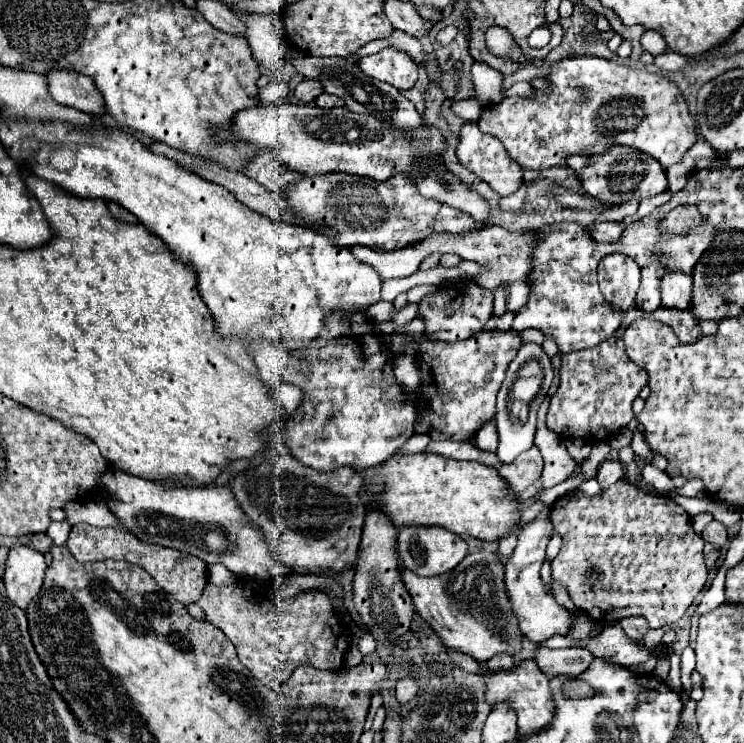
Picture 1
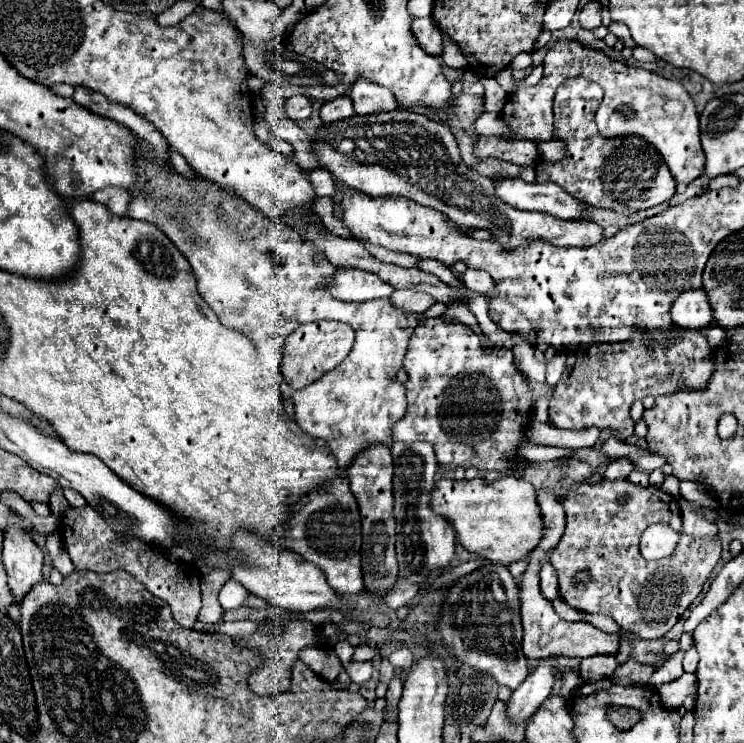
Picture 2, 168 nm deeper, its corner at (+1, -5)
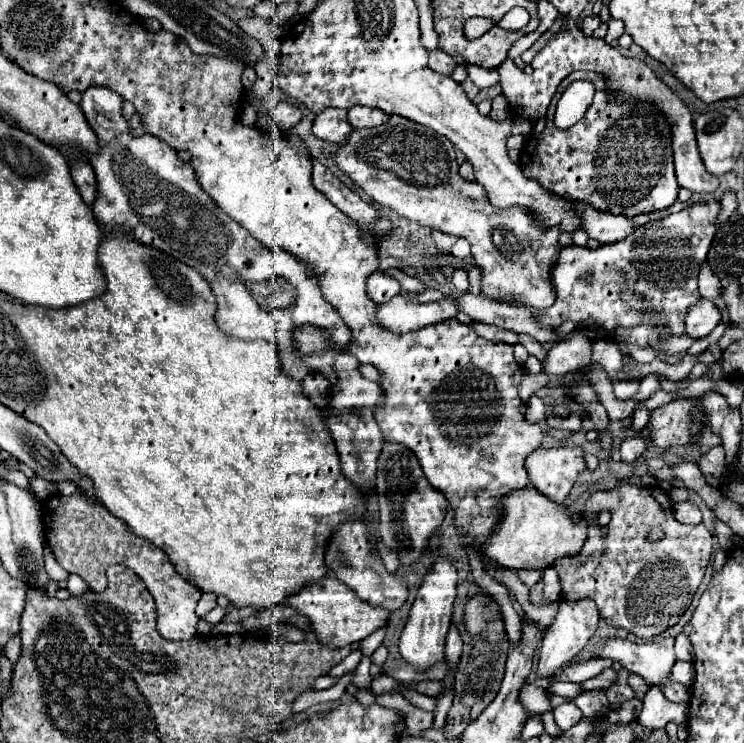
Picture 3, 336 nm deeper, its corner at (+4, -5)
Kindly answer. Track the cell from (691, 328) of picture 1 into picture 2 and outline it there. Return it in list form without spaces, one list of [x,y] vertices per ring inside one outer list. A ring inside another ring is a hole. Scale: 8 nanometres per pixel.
[[[682,330],[682,340],[670,348],[654,350],[646,340],[650,334],[636,332],[630,342],[596,344],[570,354],[566,370],[550,398],[550,420],[556,428],[582,430],[596,426],[600,430],[620,432],[622,438],[634,434],[630,406],[644,396],[674,394],[680,390],[702,390],[714,372],[714,360],[708,340],[696,330]]]

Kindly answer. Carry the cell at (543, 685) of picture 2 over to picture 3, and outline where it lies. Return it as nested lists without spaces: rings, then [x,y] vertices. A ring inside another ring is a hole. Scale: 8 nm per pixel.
[[[579,600],[579,604],[565,604],[561,602],[561,608],[557,612],[555,622],[547,628],[543,640],[541,640],[541,654],[537,664],[537,676],[539,680],[549,680],[551,676],[557,676],[565,664],[569,664],[587,644],[587,640],[593,636],[599,624],[599,612],[593,600]]]

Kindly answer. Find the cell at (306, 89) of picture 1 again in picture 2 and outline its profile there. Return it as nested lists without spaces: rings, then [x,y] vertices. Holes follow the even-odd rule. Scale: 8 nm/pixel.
[[[296,94],[296,96],[290,96],[286,102],[284,102],[284,114],[290,118],[290,120],[306,120],[310,116],[312,108],[310,108],[310,100],[302,94]]]

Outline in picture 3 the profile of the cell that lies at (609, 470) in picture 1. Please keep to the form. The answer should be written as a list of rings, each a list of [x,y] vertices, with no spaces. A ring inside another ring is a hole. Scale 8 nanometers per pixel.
[[[633,436],[633,438],[627,438],[623,444],[621,444],[621,462],[625,464],[633,464],[645,450],[645,444],[647,440],[641,438],[641,436]]]

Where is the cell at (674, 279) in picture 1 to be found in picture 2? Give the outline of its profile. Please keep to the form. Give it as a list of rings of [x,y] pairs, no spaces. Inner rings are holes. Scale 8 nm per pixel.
[[[704,290],[682,292],[672,304],[672,320],[686,330],[708,328],[714,316],[712,316],[712,308],[708,304],[706,292]]]

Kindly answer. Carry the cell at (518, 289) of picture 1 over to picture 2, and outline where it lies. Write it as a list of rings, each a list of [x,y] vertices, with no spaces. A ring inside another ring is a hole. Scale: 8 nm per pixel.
[[[466,268],[462,274],[458,274],[458,280],[460,280],[466,288],[470,288],[470,290],[474,290],[474,292],[478,292],[478,294],[492,292],[492,288],[494,288],[492,278],[486,276],[482,270]]]

